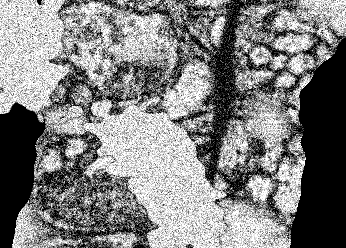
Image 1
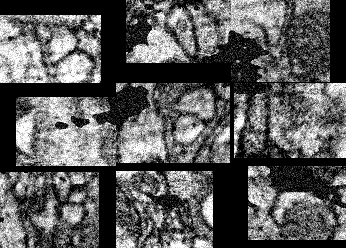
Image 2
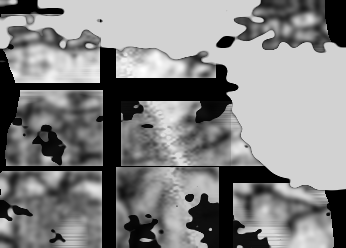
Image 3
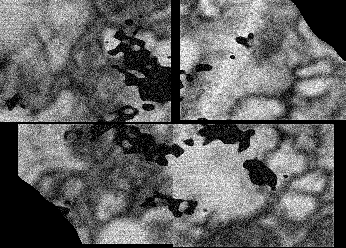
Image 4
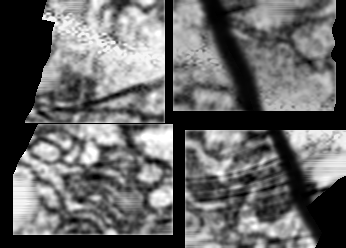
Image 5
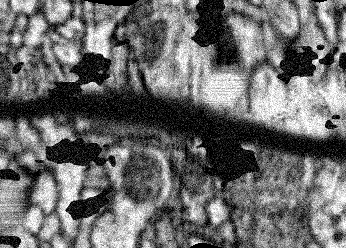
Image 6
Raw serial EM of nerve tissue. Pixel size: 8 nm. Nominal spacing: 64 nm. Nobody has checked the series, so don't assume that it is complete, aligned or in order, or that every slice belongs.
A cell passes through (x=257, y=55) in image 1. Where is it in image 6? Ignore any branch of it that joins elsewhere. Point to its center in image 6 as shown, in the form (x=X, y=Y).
(x=67, y=55)

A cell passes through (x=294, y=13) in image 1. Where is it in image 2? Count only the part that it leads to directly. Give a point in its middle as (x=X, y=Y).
(x=42, y=204)

